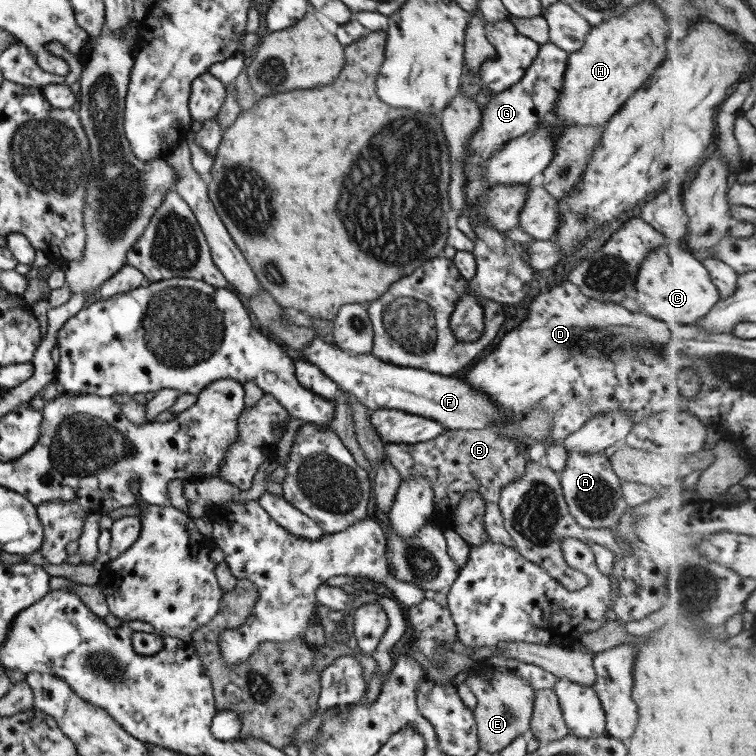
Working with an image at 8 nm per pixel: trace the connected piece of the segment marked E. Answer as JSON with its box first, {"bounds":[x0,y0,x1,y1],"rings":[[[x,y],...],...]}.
{"bounds":[464,671,535,754],"rings":[[[490,671],[477,672],[464,680],[476,698],[476,705],[472,708],[476,722],[478,748],[491,754],[498,754],[515,737],[529,732],[532,713],[532,700],[535,690],[528,682],[515,677],[508,672]]]}

